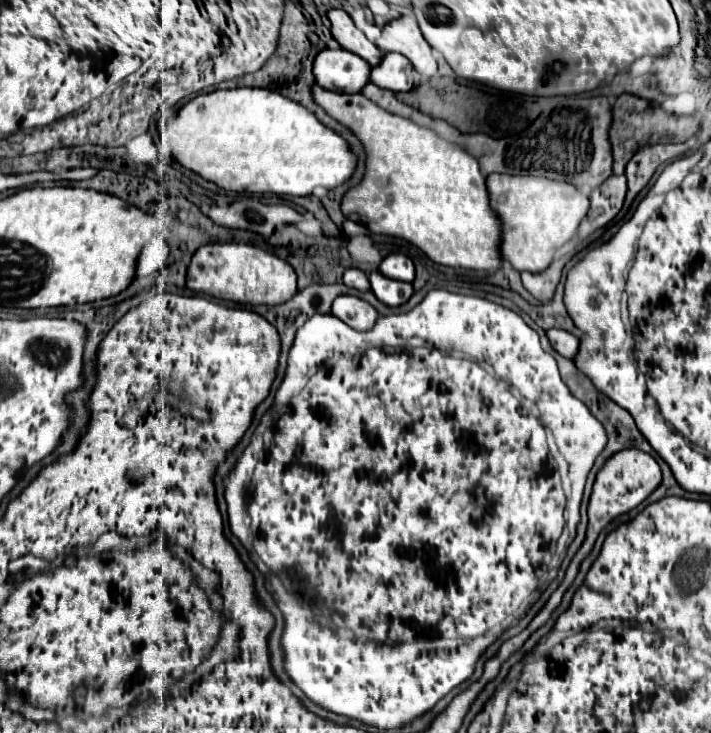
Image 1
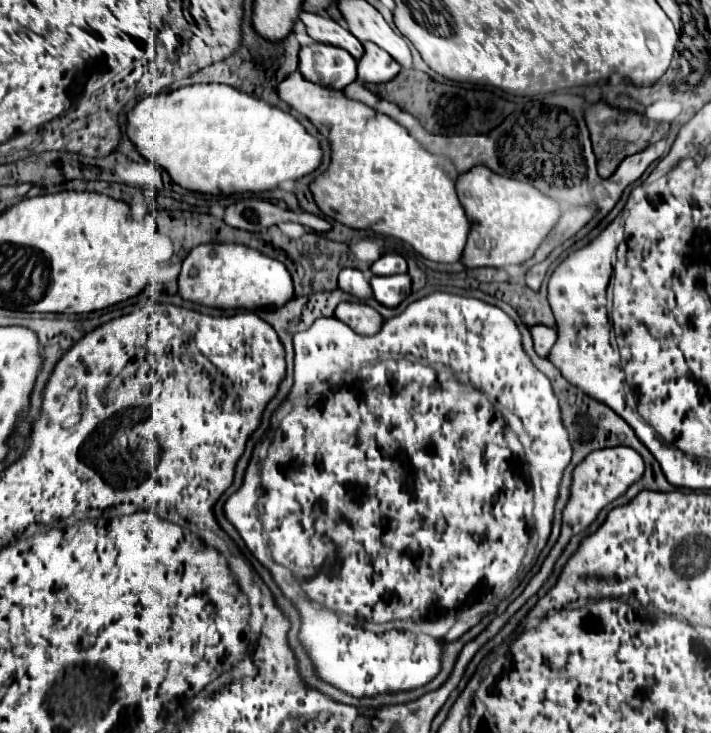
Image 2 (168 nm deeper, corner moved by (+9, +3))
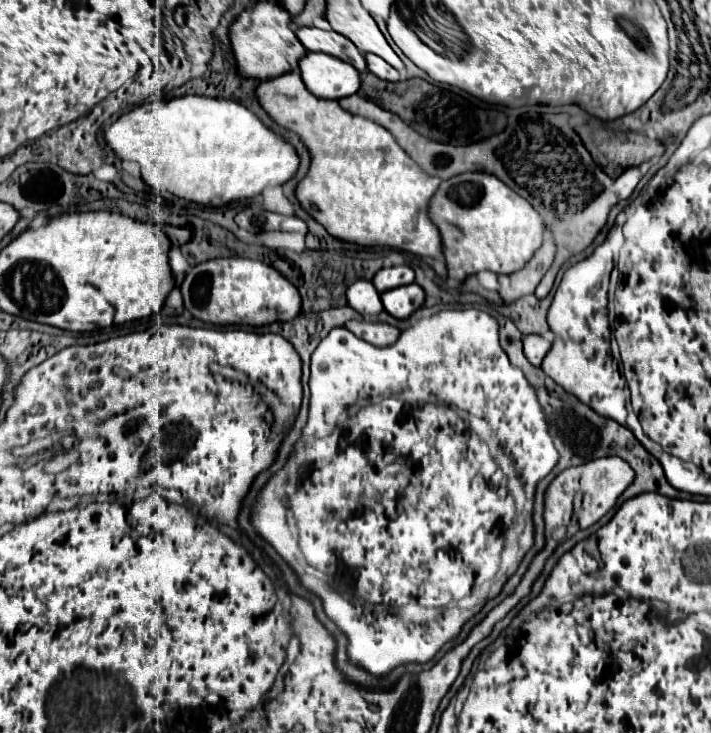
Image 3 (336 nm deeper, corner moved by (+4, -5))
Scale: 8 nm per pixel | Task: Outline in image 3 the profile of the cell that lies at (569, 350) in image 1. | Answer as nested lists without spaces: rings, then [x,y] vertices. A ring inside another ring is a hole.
[[[529,334],[523,338],[523,352],[527,356],[527,360],[533,364],[533,366],[541,366],[543,358],[547,356],[547,352],[551,350],[551,340],[539,336],[539,334]]]

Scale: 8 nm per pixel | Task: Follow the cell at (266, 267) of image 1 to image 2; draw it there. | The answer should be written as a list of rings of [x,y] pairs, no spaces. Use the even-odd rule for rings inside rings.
[[[202,244],[196,246],[182,262],[178,276],[180,296],[188,302],[210,308],[266,308],[284,306],[292,296],[292,278],[286,266],[242,244]]]

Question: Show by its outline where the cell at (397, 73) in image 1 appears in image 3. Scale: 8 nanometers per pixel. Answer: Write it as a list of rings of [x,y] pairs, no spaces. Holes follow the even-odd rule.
[[[365,54],[365,60],[367,60],[367,68],[377,78],[387,80],[387,82],[399,82],[399,72],[395,68],[391,68],[383,58],[379,58],[375,54]]]

